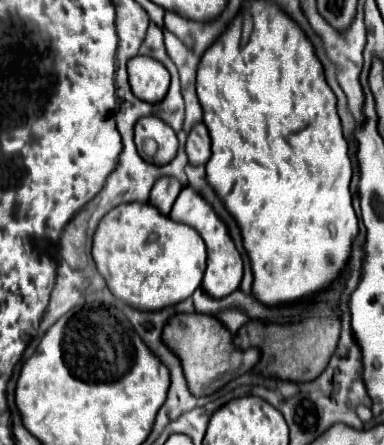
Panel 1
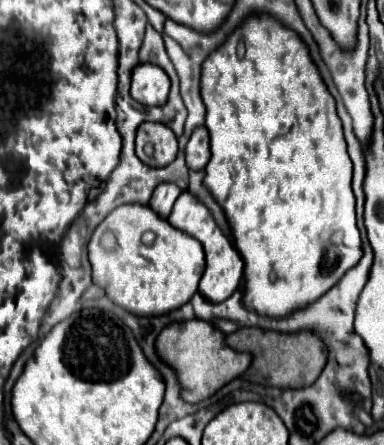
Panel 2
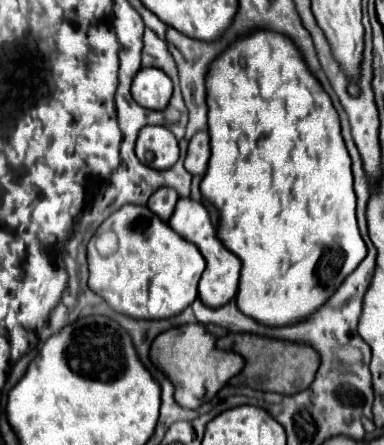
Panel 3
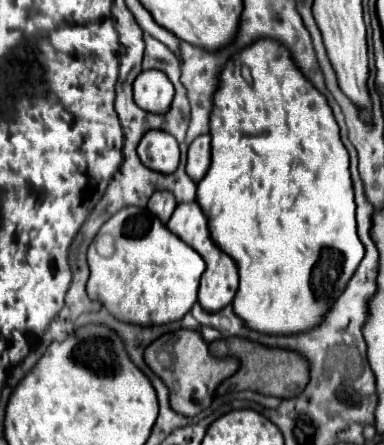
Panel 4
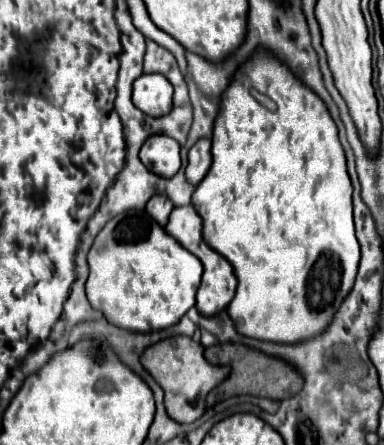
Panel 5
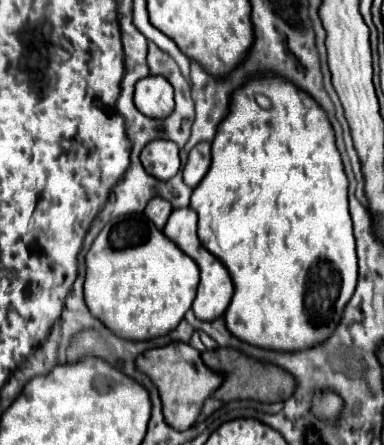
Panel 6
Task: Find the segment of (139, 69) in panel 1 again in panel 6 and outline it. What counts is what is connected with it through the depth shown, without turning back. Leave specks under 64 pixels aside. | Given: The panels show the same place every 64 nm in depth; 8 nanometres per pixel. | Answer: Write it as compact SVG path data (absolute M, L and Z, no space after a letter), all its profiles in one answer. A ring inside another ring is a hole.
M146 76L136 82L136 108L150 118L166 118L174 110L174 90L164 76Z

